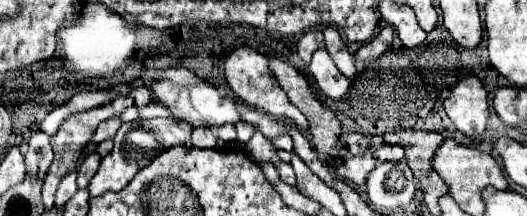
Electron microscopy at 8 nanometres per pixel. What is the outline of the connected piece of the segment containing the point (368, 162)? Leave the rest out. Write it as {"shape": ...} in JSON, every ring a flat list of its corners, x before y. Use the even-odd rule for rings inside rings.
{"shape":[[371,153,365,156,354,156,345,159,336,169,336,175,339,179,348,180,358,186,359,191,365,189,368,175,375,168,377,160]]}

